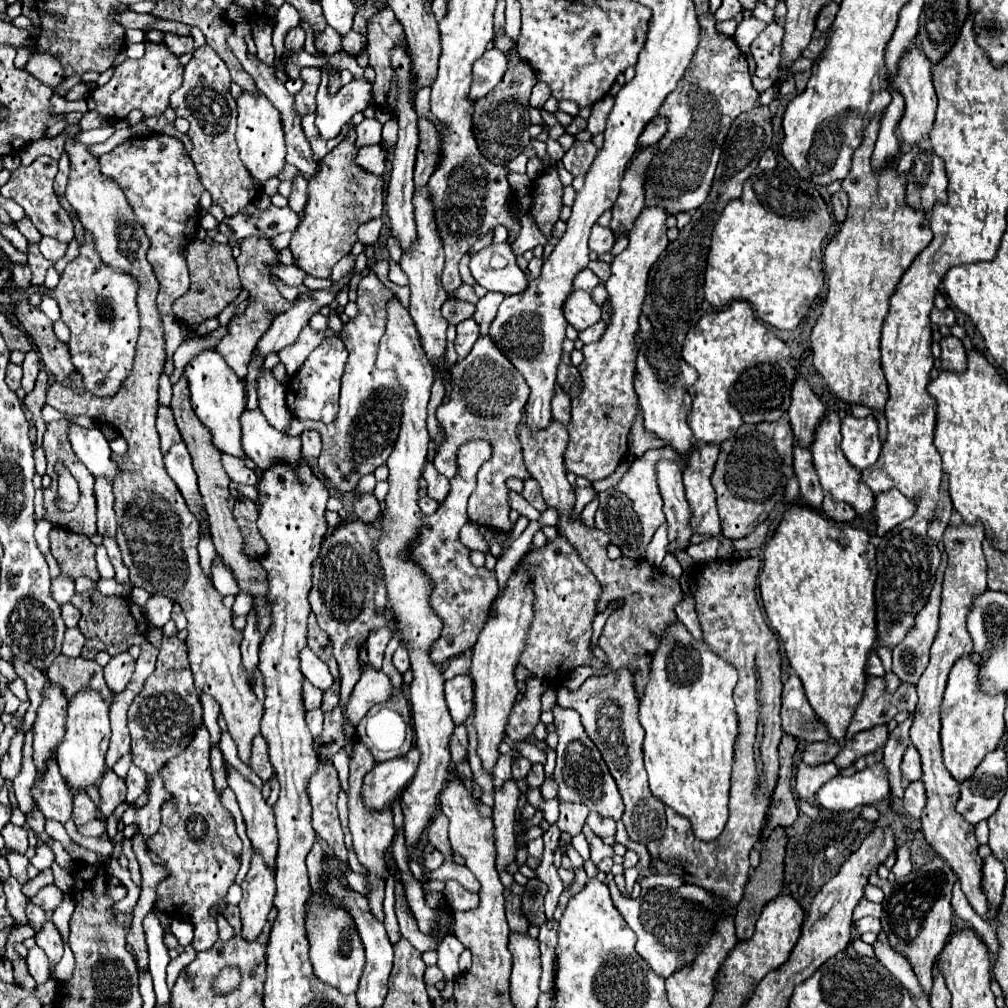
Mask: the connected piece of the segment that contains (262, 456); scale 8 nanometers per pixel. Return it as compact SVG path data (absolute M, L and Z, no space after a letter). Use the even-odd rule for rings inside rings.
M246 410L240 422L244 452L260 470L268 470L272 464L302 464L300 438L290 438L282 432L276 432L260 410Z

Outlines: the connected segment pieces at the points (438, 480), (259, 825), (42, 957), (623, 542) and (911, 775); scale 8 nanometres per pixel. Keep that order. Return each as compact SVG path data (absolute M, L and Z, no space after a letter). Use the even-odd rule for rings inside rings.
M426 462L424 478L426 478L426 482L428 482L428 496L430 496L432 500L436 500L438 504L442 504L444 498L448 496L448 492L450 492L450 482L448 482L448 478L442 476L442 474L438 474L432 462Z
M226 764L226 776L228 786L234 790L238 804L244 814L246 822L246 834L258 854L266 860L268 866L276 866L276 850L278 850L278 838L276 838L276 820L274 810L266 804L266 800L260 794L260 788L256 788L250 780L246 780L234 766Z
M38 946L30 948L27 954L27 966L28 972L37 984L44 984L50 979L48 959L42 948Z
M665 446L659 449L650 449L642 458L636 458L628 472L620 478L620 482L604 492L598 494L600 506L596 510L596 528L600 528L612 544L616 544L622 550L622 556L638 560L644 558L646 546L652 540L654 532L660 524L664 524L664 512L662 512L662 500L656 484L656 460L664 456L668 460L678 461L678 454L671 447Z
M910 744L908 750L904 752L904 758L902 758L902 778L906 782L914 782L914 780L920 780L922 776L922 764L920 764L920 754L916 752L916 748Z

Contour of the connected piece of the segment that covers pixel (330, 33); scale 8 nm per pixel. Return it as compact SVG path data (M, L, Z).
M326 26L326 28L322 30L322 34L316 34L314 46L316 46L318 52L330 56L330 54L334 54L334 52L340 50L340 46L342 46L342 36L340 36L332 26Z

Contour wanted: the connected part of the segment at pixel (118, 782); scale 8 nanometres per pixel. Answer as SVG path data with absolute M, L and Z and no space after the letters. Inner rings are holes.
M108 770L100 780L100 798L100 810L104 816L110 816L116 810L116 806L126 802L126 784L112 770Z

